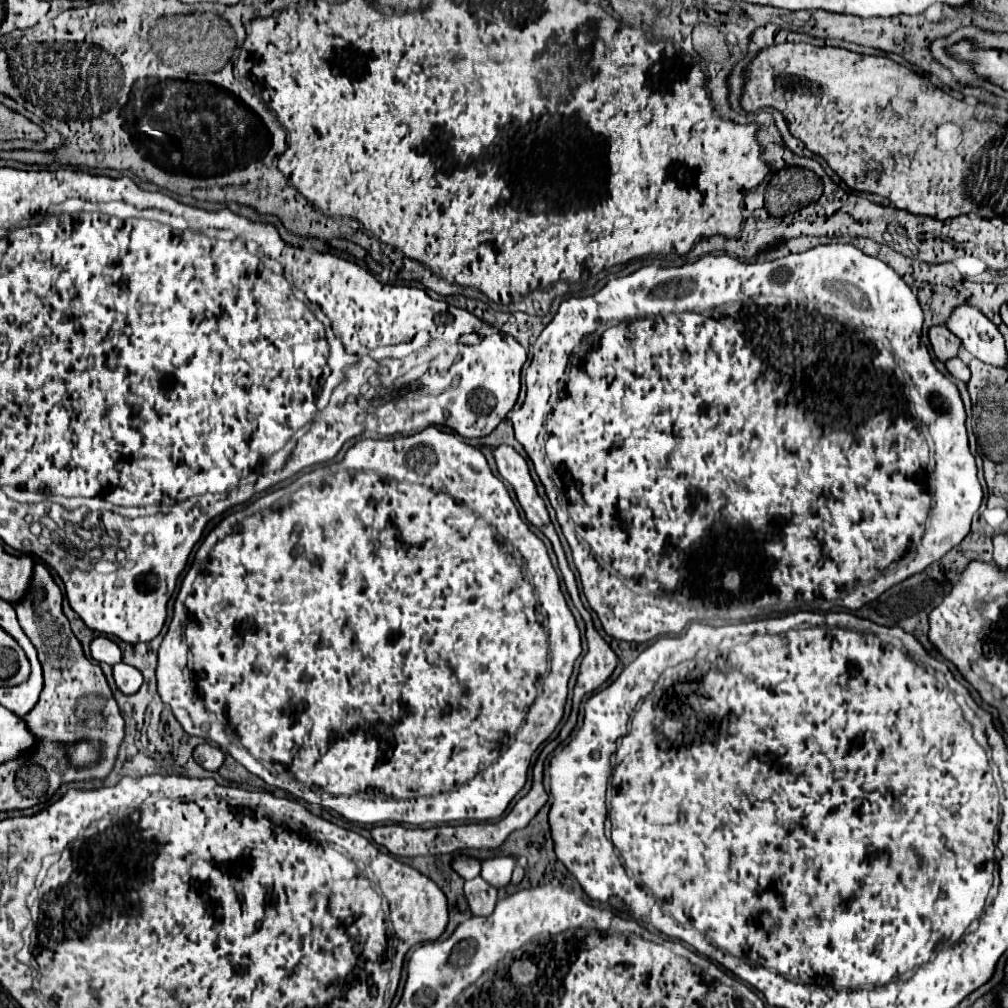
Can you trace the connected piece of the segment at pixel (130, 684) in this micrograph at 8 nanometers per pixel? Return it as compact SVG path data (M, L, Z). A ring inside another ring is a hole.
M117 663L113 667L113 679L117 683L117 689L125 695L133 695L139 691L141 683L143 683L143 675L141 671L137 671L135 667L127 665L127 663Z

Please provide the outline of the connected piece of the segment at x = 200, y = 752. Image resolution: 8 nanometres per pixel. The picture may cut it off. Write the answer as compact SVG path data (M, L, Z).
M203 743L203 745L197 745L197 747L193 749L193 759L195 759L201 767L205 767L207 771L217 771L217 769L223 765L225 755L223 755L223 751L221 751L219 747L213 747L213 745Z

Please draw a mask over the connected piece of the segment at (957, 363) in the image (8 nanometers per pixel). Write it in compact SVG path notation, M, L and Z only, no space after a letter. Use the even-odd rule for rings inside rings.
M953 357L953 359L945 361L945 367L947 367L947 371L949 371L955 379L959 379L959 381L967 381L967 379L969 379L969 367L967 367L961 359Z

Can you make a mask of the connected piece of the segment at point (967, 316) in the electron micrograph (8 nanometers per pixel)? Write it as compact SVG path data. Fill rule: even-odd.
M967 303L955 307L945 321L945 327L961 339L973 357L995 367L1007 365L1003 335L977 307Z

